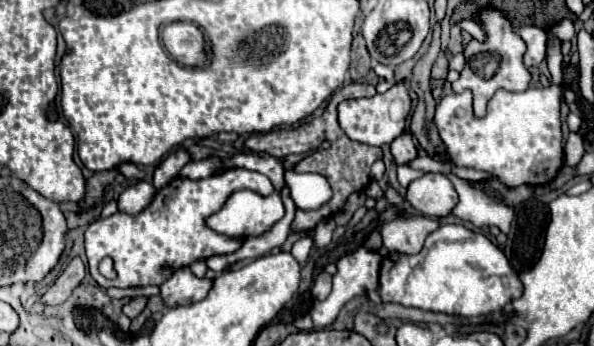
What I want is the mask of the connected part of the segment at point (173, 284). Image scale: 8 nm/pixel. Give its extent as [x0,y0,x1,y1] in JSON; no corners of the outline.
[159,267,211,309]

